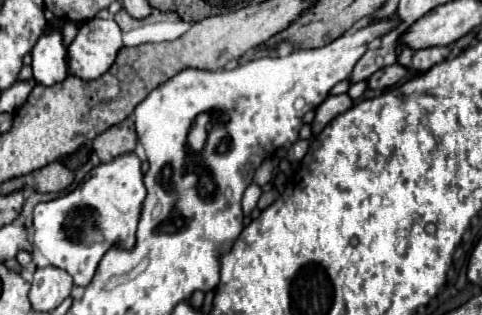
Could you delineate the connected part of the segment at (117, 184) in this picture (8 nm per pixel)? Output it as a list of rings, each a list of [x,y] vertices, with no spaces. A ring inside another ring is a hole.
[[[133,152],[107,164],[99,164],[73,192],[37,204],[33,210],[33,246],[37,267],[51,265],[67,270],[77,286],[89,286],[101,258],[111,246],[119,246],[121,250],[135,248],[135,232],[145,196],[147,188],[143,184],[141,160]]]

